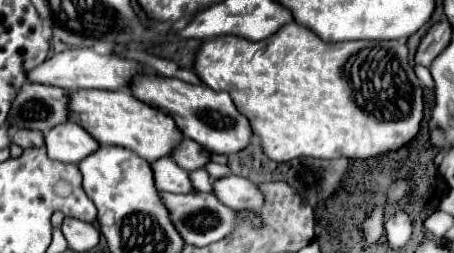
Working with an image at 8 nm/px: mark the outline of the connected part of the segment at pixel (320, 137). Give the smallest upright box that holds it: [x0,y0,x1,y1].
[194,22,424,162]

